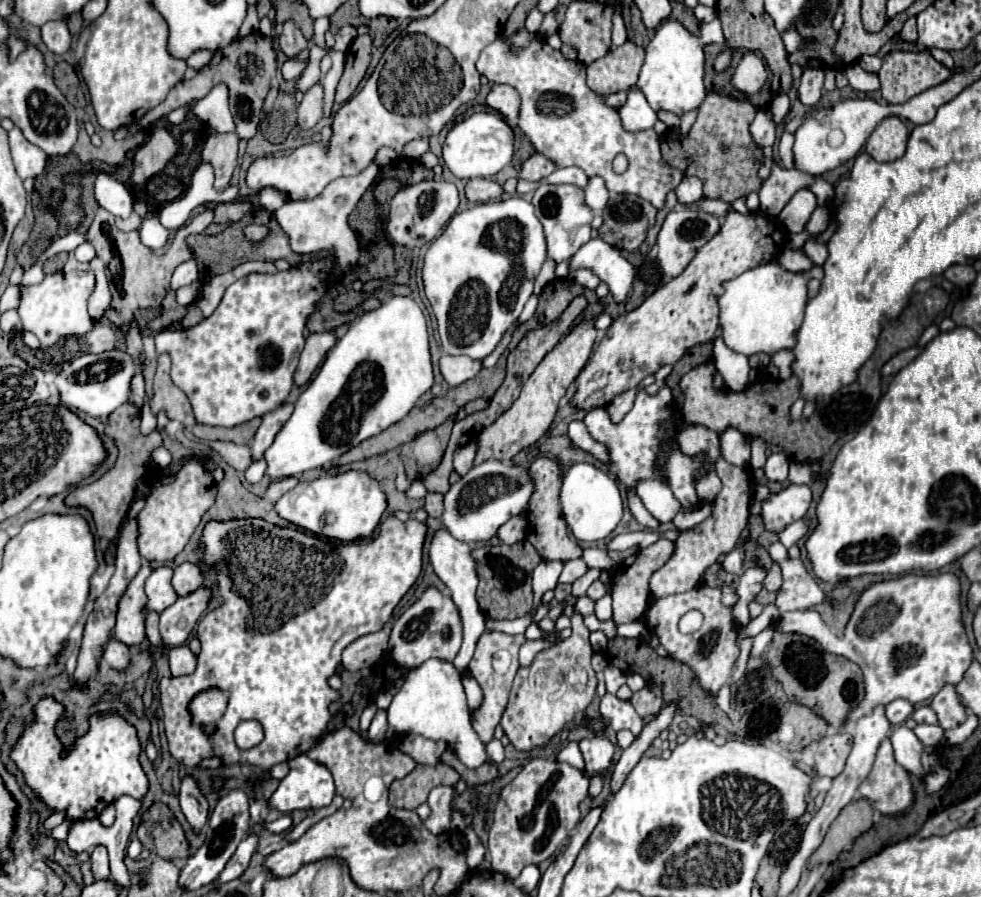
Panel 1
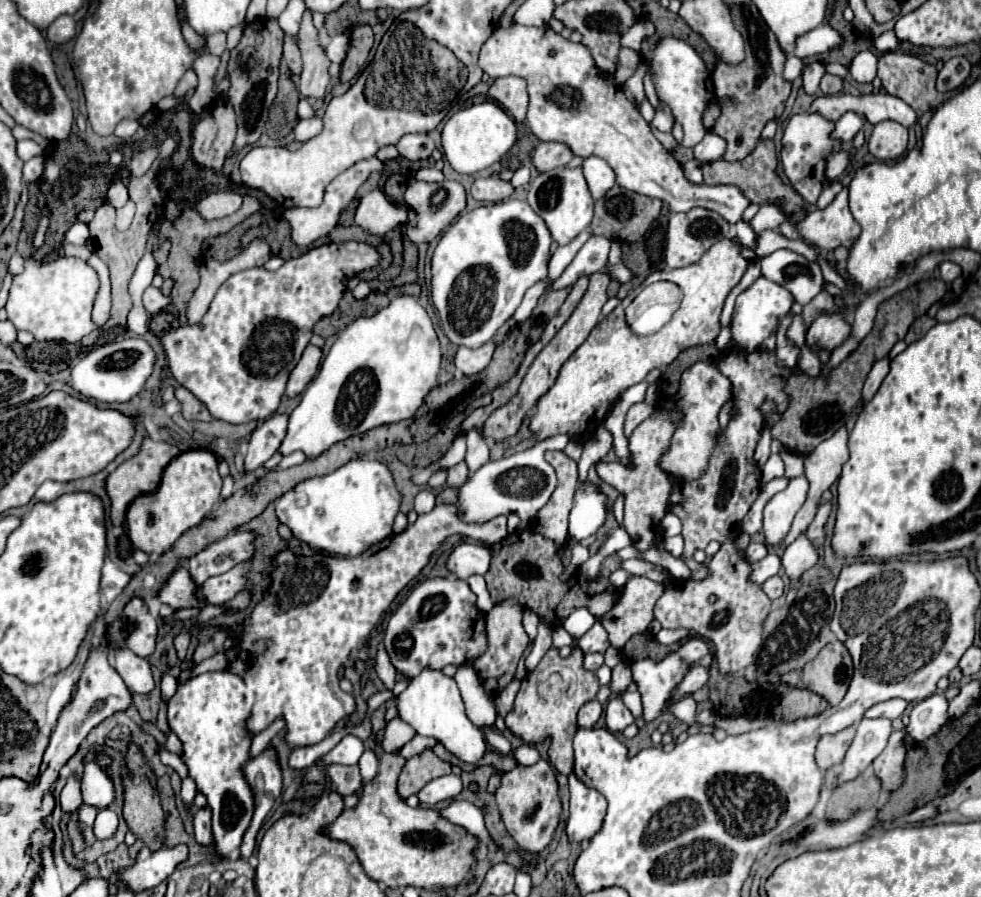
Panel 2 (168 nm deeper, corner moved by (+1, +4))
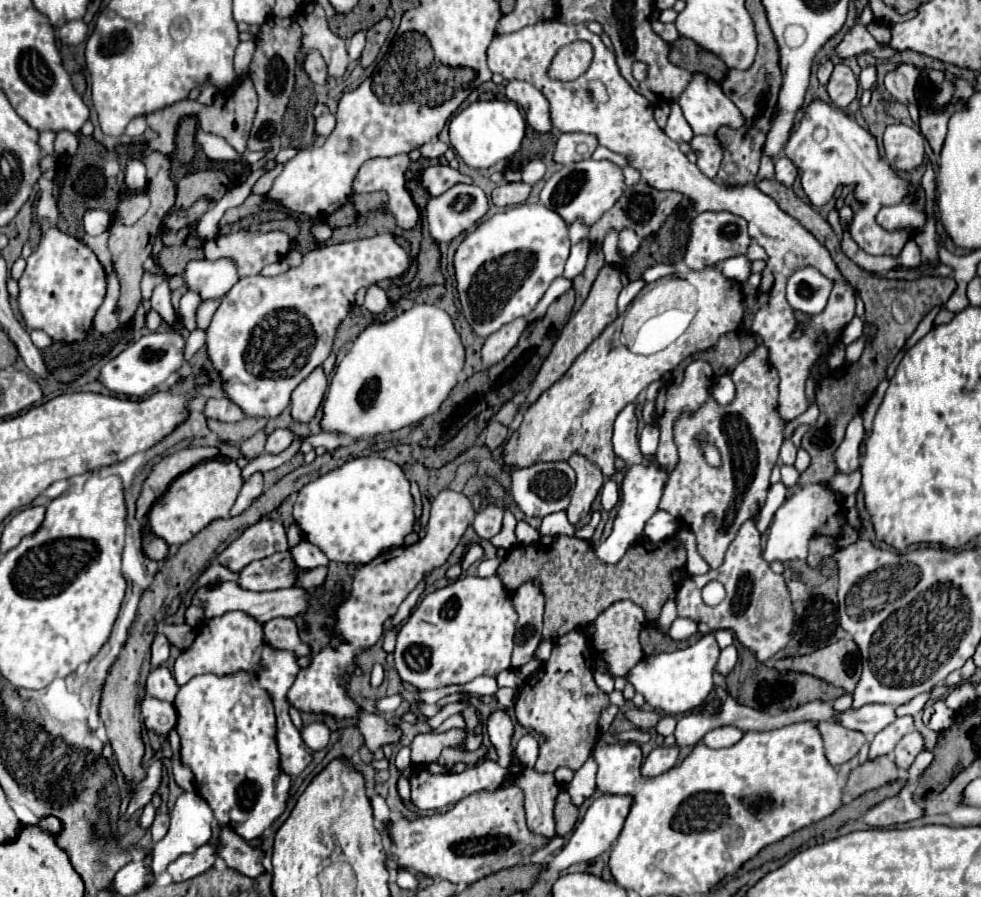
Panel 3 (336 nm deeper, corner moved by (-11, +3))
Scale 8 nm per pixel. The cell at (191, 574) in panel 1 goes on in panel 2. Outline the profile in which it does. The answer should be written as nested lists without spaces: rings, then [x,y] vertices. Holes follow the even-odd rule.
[[[235,531],[225,539],[211,543],[207,549],[189,559],[189,573],[195,583],[205,583],[213,575],[221,575],[253,557],[255,547],[253,539],[257,533],[253,531]]]

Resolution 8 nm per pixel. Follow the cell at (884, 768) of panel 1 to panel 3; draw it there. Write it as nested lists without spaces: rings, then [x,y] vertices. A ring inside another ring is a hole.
[[[909,732],[907,736],[903,736],[899,740],[899,744],[895,746],[895,752],[893,752],[893,760],[895,760],[897,768],[907,770],[913,764],[915,756],[923,750],[923,744],[925,742],[923,742],[919,732]]]

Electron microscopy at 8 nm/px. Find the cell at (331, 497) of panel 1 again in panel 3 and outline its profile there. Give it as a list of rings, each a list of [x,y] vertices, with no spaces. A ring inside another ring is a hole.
[[[365,456],[349,460],[347,464],[319,476],[301,488],[295,506],[293,518],[305,534],[305,540],[315,544],[329,560],[345,564],[367,564],[383,550],[401,546],[403,538],[413,528],[413,498],[409,492],[409,480],[403,470],[381,456]]]

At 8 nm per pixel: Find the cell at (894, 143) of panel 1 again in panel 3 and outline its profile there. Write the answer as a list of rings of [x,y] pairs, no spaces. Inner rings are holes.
[[[891,124],[883,134],[885,158],[895,170],[913,170],[923,162],[923,136],[917,128],[905,124]]]

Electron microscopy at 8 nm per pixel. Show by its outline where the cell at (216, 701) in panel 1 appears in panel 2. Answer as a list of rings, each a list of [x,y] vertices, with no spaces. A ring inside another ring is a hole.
[[[209,671],[203,675],[197,675],[193,679],[187,679],[179,683],[177,693],[167,701],[167,717],[169,717],[169,729],[175,731],[175,735],[181,741],[183,747],[183,763],[187,765],[189,777],[197,783],[197,791],[205,795],[209,809],[213,811],[213,837],[215,837],[215,849],[221,857],[227,857],[231,851],[235,851],[243,835],[251,823],[253,811],[255,811],[255,799],[253,791],[245,779],[243,767],[247,765],[249,749],[251,749],[251,733],[247,729],[249,711],[245,709],[243,699],[243,679],[231,671]]]

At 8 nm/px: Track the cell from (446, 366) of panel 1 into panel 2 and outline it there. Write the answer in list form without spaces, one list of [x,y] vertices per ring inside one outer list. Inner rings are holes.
[[[493,339],[483,343],[483,347],[477,347],[477,349],[459,347],[459,351],[455,355],[455,367],[459,371],[463,371],[465,375],[475,375],[489,365],[489,361],[493,357],[493,351],[495,351],[495,341]]]

